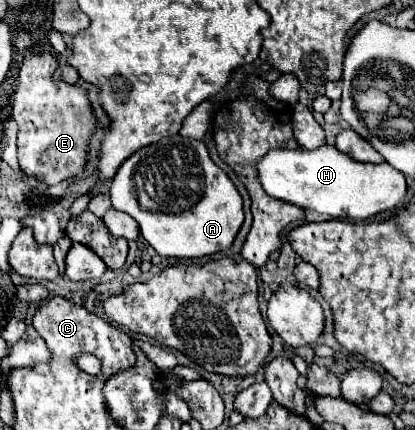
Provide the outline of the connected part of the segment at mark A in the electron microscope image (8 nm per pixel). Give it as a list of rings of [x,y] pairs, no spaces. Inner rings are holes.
[[[181,135],[161,139],[133,153],[119,167],[109,193],[113,207],[123,213],[129,213],[139,223],[145,241],[163,257],[189,259],[227,251],[243,225],[243,201],[233,181],[211,161],[203,141]]]

